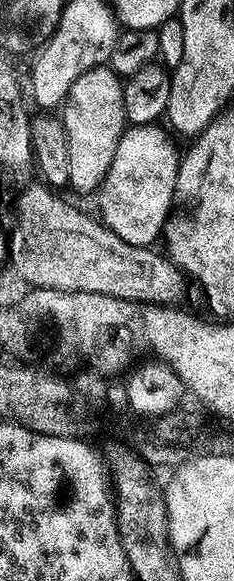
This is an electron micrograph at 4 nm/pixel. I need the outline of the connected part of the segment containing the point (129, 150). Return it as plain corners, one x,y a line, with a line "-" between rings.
140,122
135,126
125,127
122,138
118,142
118,150
114,150
114,162
110,162
110,170
106,174
100,196
99,219
102,224
113,231
122,242
130,246
147,248
165,231
164,223
168,220
168,211
172,208
172,195
176,192
176,175
180,172
182,156
176,153
172,140
159,128
156,122

